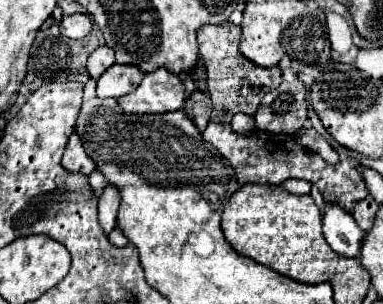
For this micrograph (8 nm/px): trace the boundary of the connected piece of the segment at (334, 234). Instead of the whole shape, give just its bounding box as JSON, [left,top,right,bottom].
[323,204,365,258]

